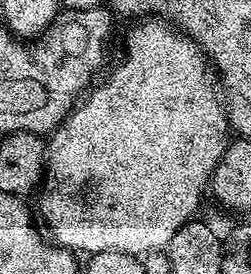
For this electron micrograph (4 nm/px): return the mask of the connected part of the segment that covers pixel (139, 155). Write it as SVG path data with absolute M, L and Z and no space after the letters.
M141 19L134 25L137 26L125 37L125 58L113 70L110 68L78 100L68 117L53 130L47 141L47 172L43 178L43 188L40 190L42 193L39 217L43 225L45 220L44 228L47 233L49 228L48 236L53 245L77 255L92 255L99 251L123 251L132 257L141 257L146 253L168 250L175 233L198 216L197 208L200 207L205 193L207 197L213 173L224 159L231 140L229 115L222 90L219 88L219 77L209 58L205 56L205 50L200 49L186 33L164 19Z

